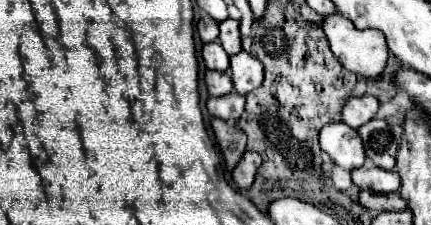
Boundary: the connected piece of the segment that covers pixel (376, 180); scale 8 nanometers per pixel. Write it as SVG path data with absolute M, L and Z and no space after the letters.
M364 164L356 170L352 170L352 182L360 190L372 190L372 192L396 192L400 188L400 176L388 170L380 170L372 164Z

